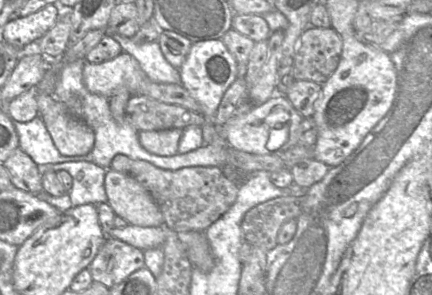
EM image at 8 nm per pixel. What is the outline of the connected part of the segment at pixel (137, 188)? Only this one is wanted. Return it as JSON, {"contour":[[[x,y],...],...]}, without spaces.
{"contour":[[[109,168],[105,172],[104,188],[107,195],[107,203],[115,215],[122,217],[128,224],[142,227],[163,225],[162,214],[152,196],[147,189],[133,177]]]}

